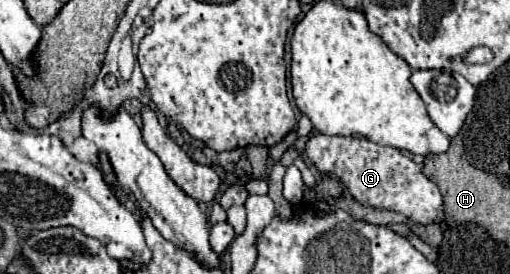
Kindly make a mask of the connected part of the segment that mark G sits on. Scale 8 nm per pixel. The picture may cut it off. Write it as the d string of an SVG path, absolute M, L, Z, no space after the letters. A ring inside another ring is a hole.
M317 134L307 142L305 156L319 168L319 172L337 176L349 194L363 204L401 212L415 224L431 224L443 210L443 196L439 188L397 148L379 146L367 138Z

